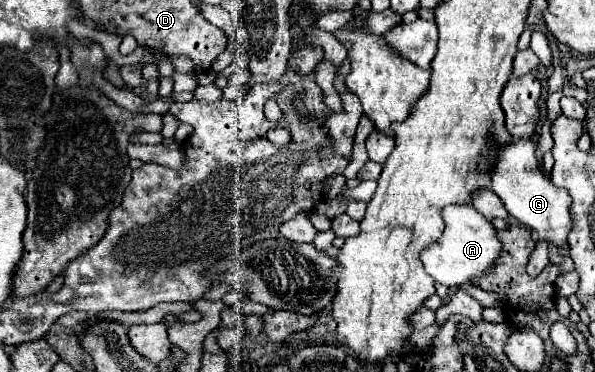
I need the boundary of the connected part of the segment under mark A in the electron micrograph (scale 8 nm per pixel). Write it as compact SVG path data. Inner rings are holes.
M447 205L441 211L445 221L443 235L421 251L421 261L425 271L445 287L461 287L463 283L471 283L473 277L483 275L493 265L495 257L501 253L501 243L497 239L497 231L483 215L479 215L471 205Z

